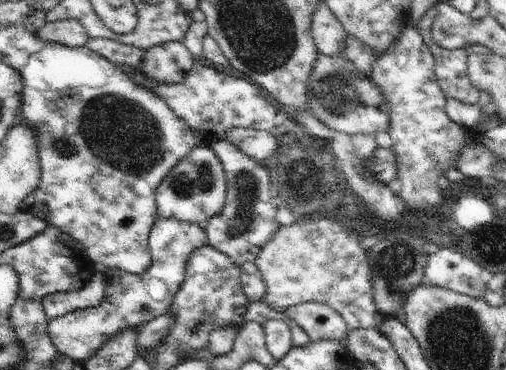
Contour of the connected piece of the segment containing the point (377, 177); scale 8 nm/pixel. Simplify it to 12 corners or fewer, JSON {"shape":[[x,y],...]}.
{"shape":[[377,147],[362,162],[361,177],[392,186],[397,173],[391,149]]}

